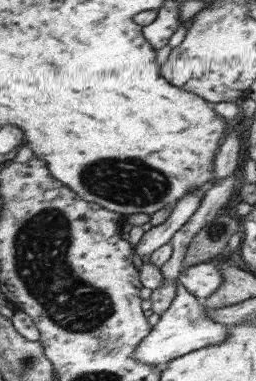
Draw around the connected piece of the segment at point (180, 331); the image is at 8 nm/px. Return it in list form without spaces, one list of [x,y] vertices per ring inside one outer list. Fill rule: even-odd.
[[[177,281],[177,292],[171,304],[159,314],[157,322],[148,335],[143,339],[140,347],[135,351],[135,358],[146,365],[158,365],[190,354],[191,351],[202,350],[203,347],[217,344],[227,338],[230,324],[216,323],[207,317],[204,307],[196,302],[196,297]]]

